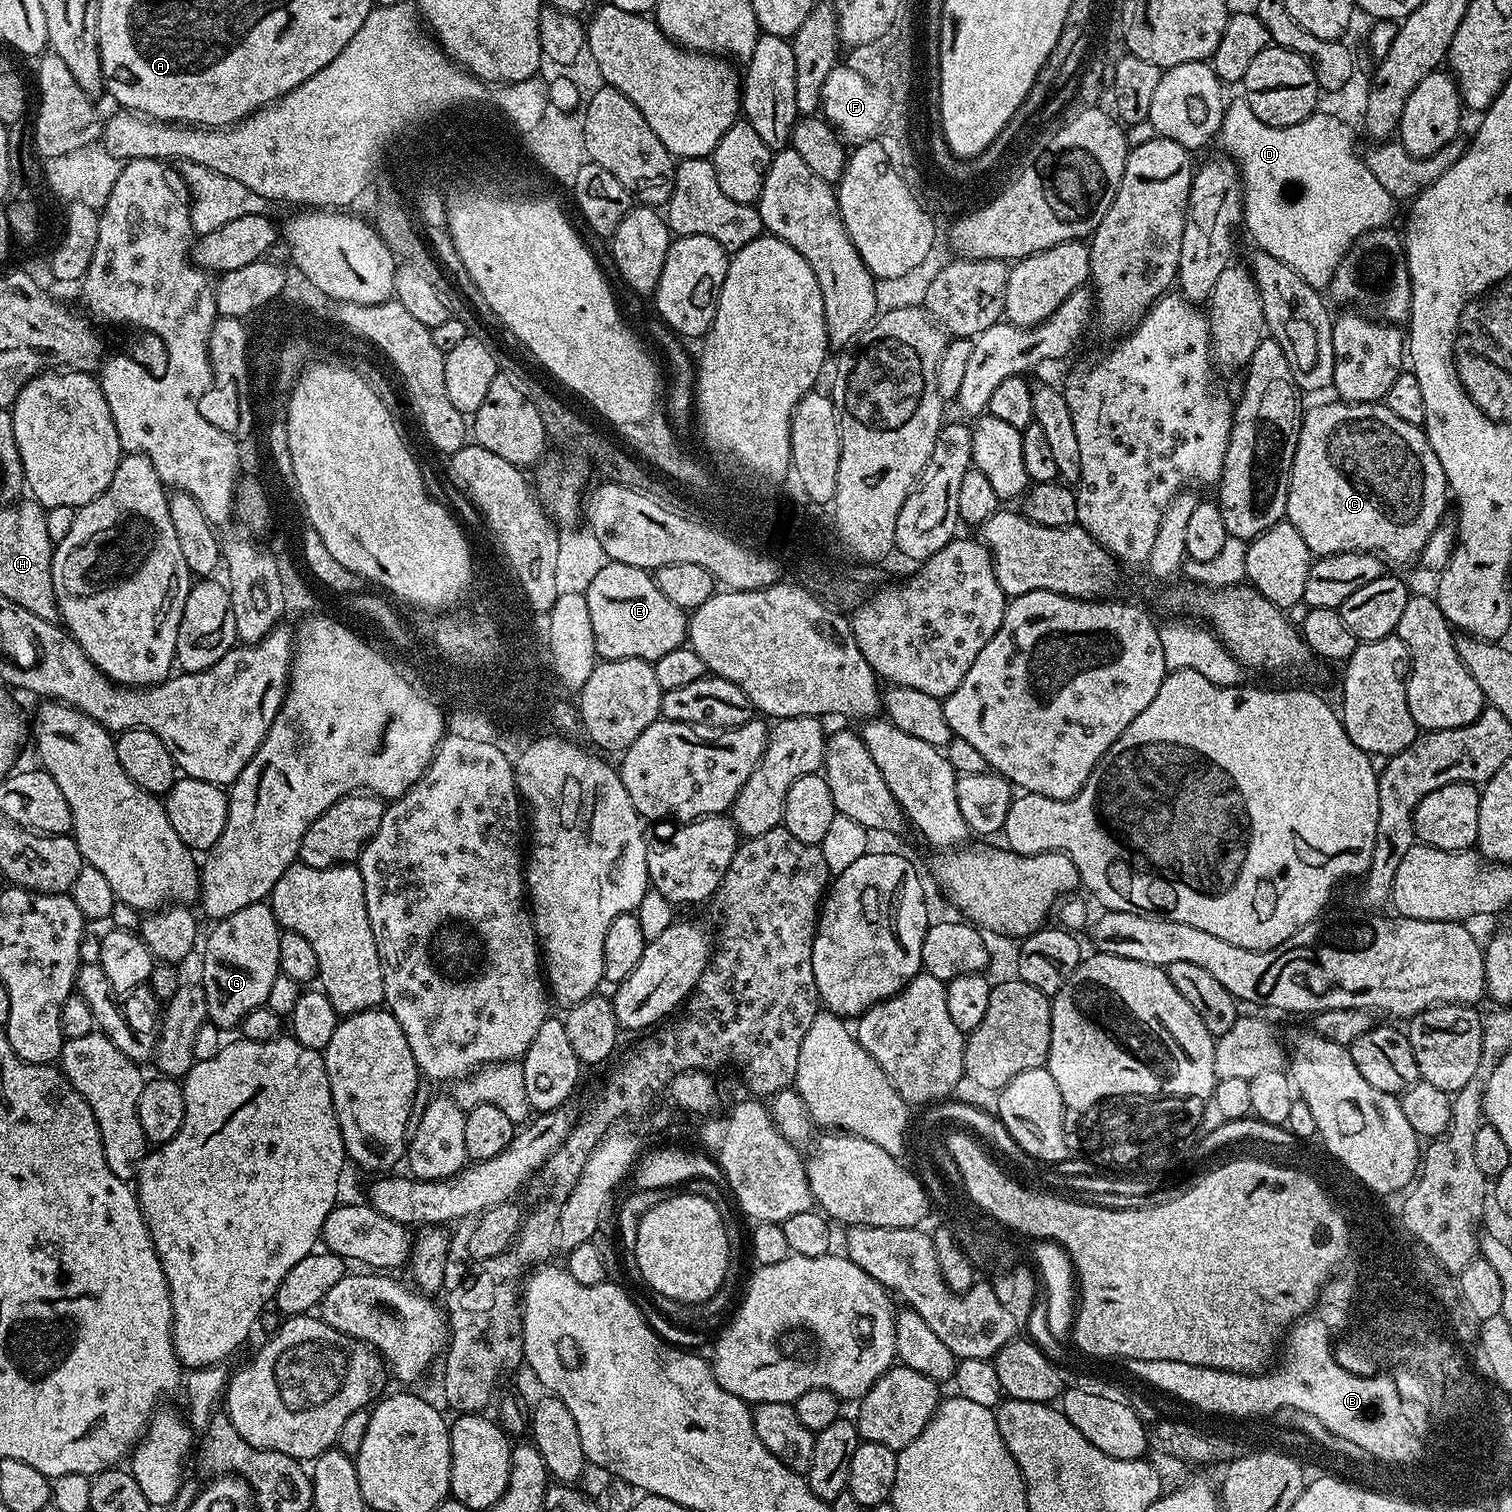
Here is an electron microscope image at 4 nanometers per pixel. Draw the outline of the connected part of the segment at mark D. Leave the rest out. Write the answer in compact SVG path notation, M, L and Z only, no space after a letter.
M1236 98L1232 105L1229 103L1225 107L1221 120L1218 143L1228 151L1225 153L1236 161L1236 167L1240 169L1244 189L1243 227L1248 227L1259 251L1278 258L1278 262L1286 262L1286 266L1306 278L1306 282L1317 290L1327 289L1334 278L1334 270L1357 238L1393 223L1392 196L1386 186L1381 186L1378 178L1370 174L1358 152L1356 156L1352 149L1352 131L1338 118L1318 111L1294 126L1266 126L1266 122L1262 122L1242 98Z

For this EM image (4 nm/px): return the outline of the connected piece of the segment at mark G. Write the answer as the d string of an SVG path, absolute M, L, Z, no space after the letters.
M268 902L242 906L242 910L234 910L234 914L215 921L211 927L212 933L204 940L205 969L200 982L206 994L208 1019L221 1030L235 1029L246 1014L268 1003L270 986L281 975L278 942L282 929Z

